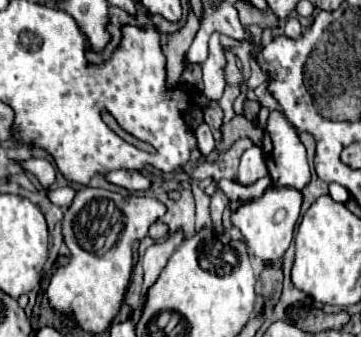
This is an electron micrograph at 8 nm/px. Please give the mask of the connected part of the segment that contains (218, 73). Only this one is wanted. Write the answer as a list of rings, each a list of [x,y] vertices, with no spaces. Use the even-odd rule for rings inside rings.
[[[219,33],[211,35],[209,39],[209,57],[203,63],[203,95],[207,99],[219,101],[223,95],[223,89],[227,85],[225,81],[225,53],[219,43]]]

